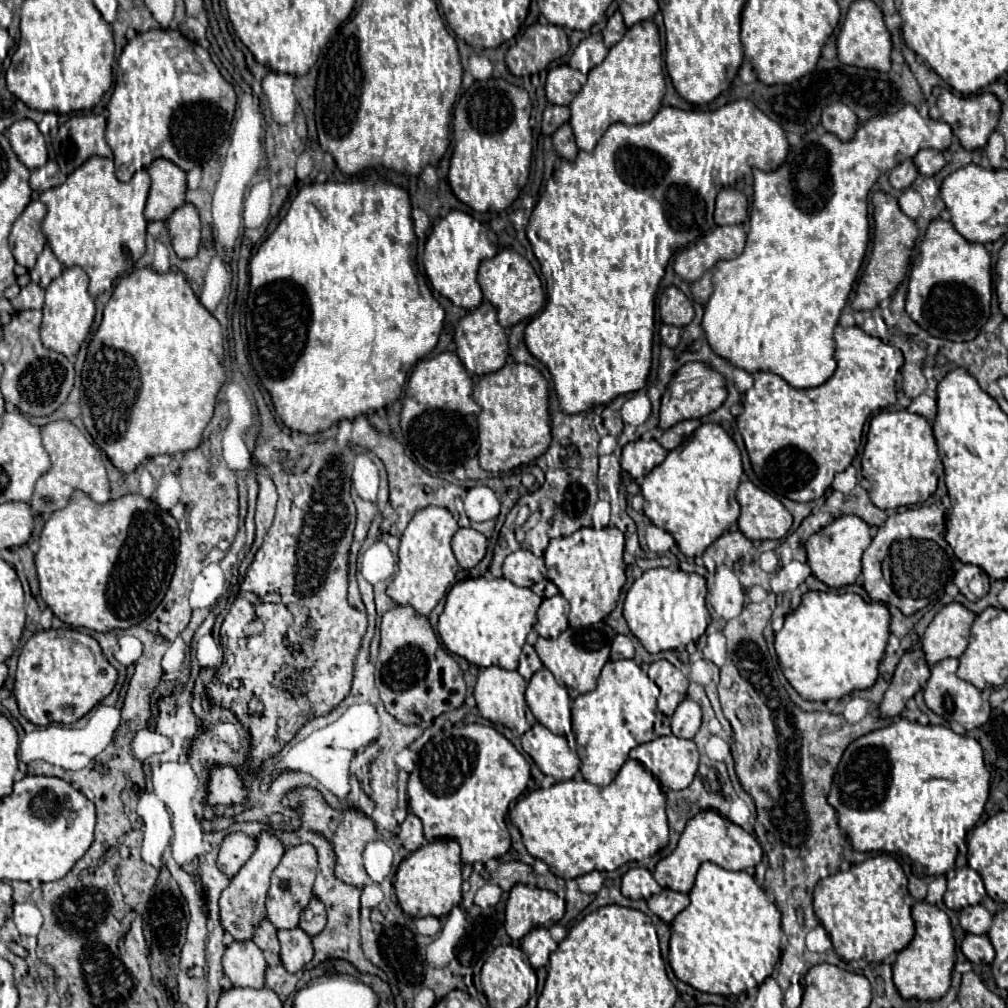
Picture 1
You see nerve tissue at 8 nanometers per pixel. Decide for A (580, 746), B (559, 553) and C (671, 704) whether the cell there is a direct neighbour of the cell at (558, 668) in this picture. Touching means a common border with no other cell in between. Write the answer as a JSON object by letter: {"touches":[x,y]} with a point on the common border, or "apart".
{"A":{"touches":[596,682]},"B":{"touches":[586,626]},"C":"apart"}

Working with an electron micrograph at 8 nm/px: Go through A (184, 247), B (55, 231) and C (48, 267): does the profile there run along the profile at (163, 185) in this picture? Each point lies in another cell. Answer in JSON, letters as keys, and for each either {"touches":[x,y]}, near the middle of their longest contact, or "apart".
{"A":{"touches":[173,212]},"B":{"touches":[147,196]},"C":"apart"}

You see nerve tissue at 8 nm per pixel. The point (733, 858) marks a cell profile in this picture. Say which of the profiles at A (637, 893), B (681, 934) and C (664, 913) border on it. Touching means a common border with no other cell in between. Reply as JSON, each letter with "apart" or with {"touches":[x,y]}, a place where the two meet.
{"A":{"touches":[657,881]},"B":{"touches":[716,864]},"C":{"touches":[675,890]}}

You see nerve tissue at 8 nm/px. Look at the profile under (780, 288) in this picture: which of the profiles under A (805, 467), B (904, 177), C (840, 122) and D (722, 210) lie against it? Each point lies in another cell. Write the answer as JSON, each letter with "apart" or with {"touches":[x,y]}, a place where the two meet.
{"A":{"touches":[808,387]},"B":{"touches":[898,163]},"C":{"touches":[837,136]},"D":{"touches":[748,211]}}

